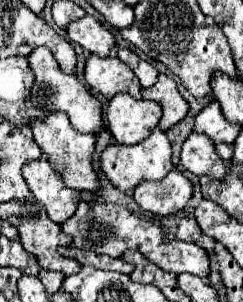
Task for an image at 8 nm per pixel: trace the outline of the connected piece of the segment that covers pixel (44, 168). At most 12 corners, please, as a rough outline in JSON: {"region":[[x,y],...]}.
{"region":[[48,159],[28,161],[22,177],[56,223],[92,193],[64,187]]}

